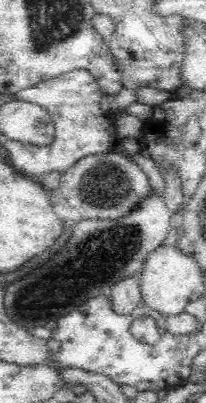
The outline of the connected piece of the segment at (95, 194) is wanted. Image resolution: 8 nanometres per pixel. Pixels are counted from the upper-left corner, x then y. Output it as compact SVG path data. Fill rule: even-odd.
M114 150L80 157L62 173L61 189L58 190L63 190L62 196L67 200L81 200L79 211L85 219L122 219L151 198L152 188L145 172L131 158Z

